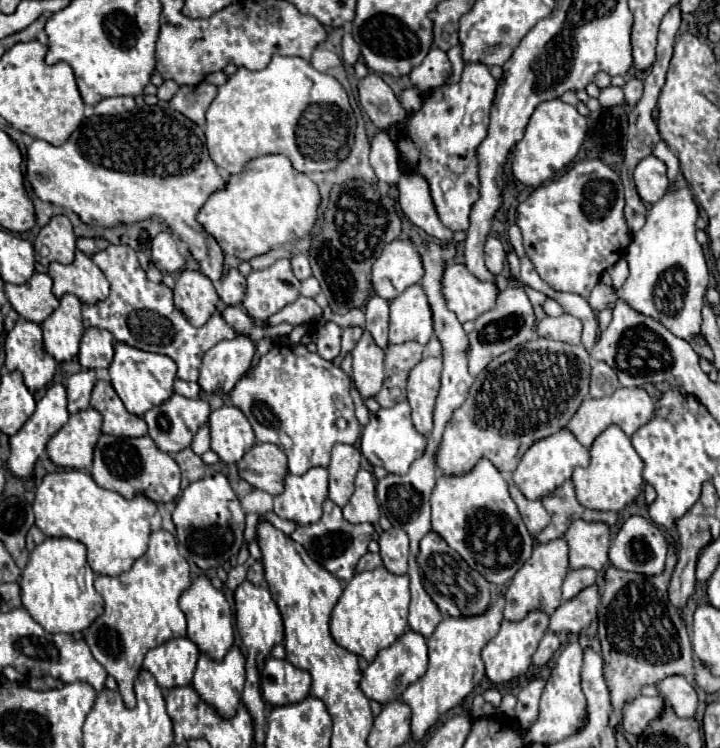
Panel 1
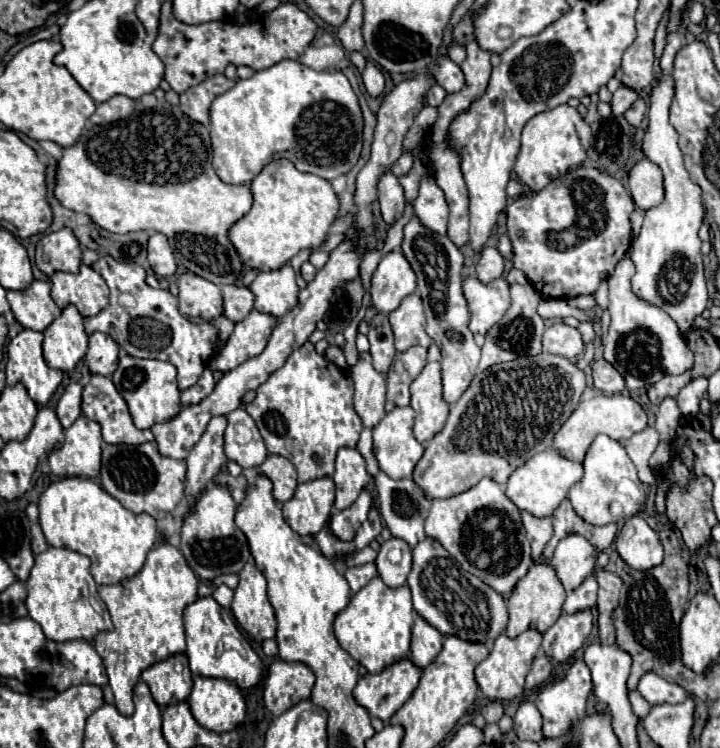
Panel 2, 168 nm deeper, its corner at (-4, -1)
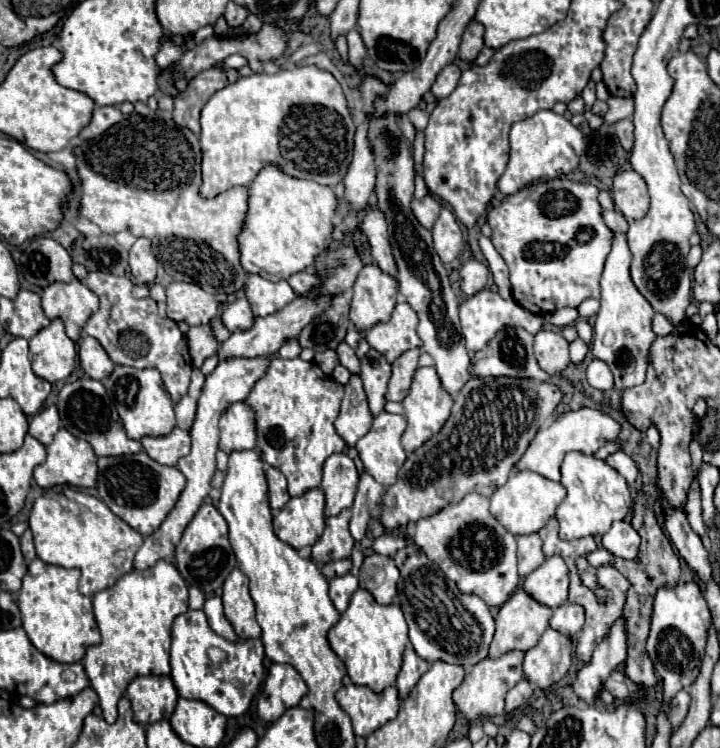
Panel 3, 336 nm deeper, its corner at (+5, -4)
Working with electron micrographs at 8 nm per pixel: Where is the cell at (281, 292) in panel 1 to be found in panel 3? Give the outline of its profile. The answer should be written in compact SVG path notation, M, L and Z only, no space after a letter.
M250 275L244 291L256 317L274 315L276 311L286 307L292 299L296 299L296 293L286 281L272 283L260 275Z

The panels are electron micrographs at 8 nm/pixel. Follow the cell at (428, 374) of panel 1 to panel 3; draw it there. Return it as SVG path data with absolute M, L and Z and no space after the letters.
M418 367L416 375L414 375L414 381L412 381L412 387L410 387L410 393L402 401L402 405L404 405L404 417L408 421L408 429L402 435L402 447L404 447L406 453L418 449L420 445L424 445L428 439L432 439L442 429L442 425L450 417L452 403L454 403L454 399L442 387L436 369L434 367Z

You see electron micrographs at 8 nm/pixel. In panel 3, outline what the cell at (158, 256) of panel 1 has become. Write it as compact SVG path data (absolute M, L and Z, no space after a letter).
M146 237L136 239L136 243L132 245L130 255L128 255L128 265L140 285L150 285L156 279L158 263L156 263L156 257L152 255L150 239L146 239Z

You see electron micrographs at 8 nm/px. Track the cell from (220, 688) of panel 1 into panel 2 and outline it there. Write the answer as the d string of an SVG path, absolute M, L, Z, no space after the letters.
M195 676L189 706L197 722L213 732L237 728L247 712L243 690L225 678Z

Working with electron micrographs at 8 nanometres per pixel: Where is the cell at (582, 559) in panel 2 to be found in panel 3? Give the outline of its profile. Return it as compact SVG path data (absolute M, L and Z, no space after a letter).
M558 555L548 557L536 571L532 571L524 579L522 589L540 605L546 605L550 609L564 605L568 599L566 563Z

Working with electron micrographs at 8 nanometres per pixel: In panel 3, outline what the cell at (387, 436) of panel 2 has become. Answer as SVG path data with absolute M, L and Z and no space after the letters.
M384 411L374 417L370 431L356 443L366 471L384 487L396 483L396 473L404 465L406 453L400 445L404 431L406 419Z

